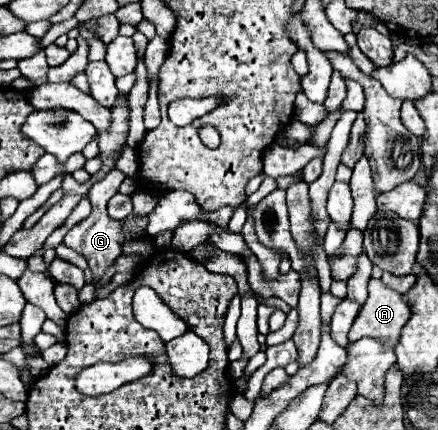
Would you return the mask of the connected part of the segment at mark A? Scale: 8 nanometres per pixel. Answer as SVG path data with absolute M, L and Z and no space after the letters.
M370 279L368 301L360 309L350 329L350 343L362 337L378 337L386 341L398 341L402 327L408 323L412 307L404 301L404 295L386 287L382 279Z

